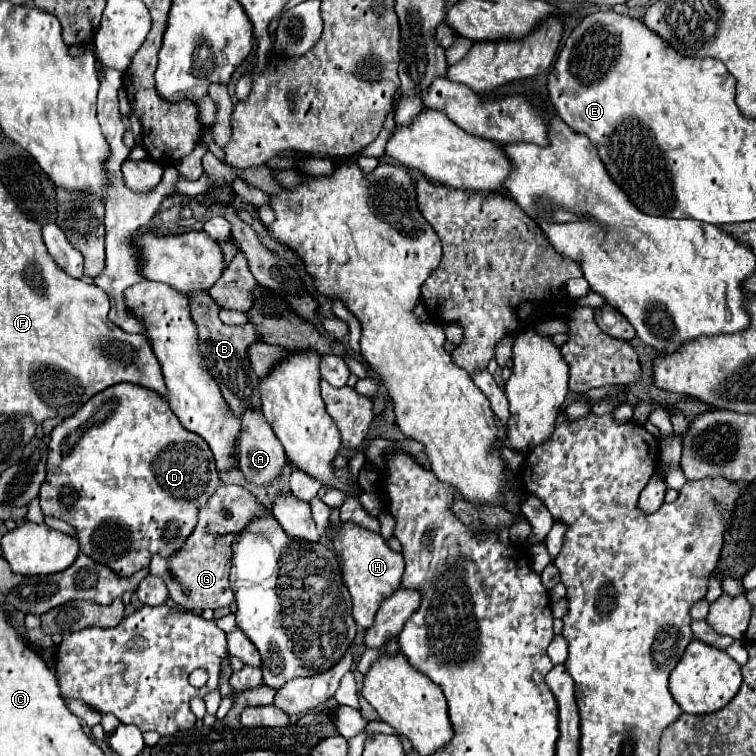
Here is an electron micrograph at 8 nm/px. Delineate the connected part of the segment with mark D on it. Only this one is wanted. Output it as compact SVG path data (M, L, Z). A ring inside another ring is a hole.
M115 384L95 394L75 416L57 424L51 432L47 480L39 500L45 516L65 520L77 528L81 552L111 568L119 578L127 578L147 568L155 554L169 558L179 552L187 536L195 530L197 514L207 498L219 488L219 472L207 442L181 426L171 412L167 398L139 384Z

